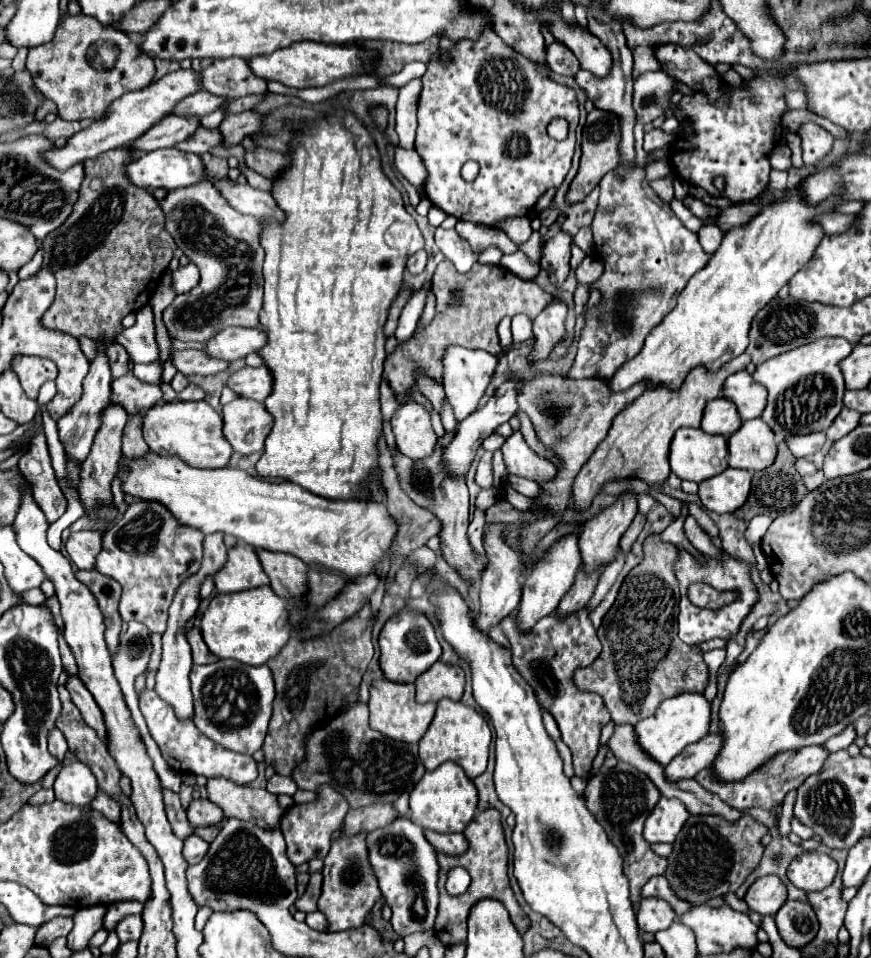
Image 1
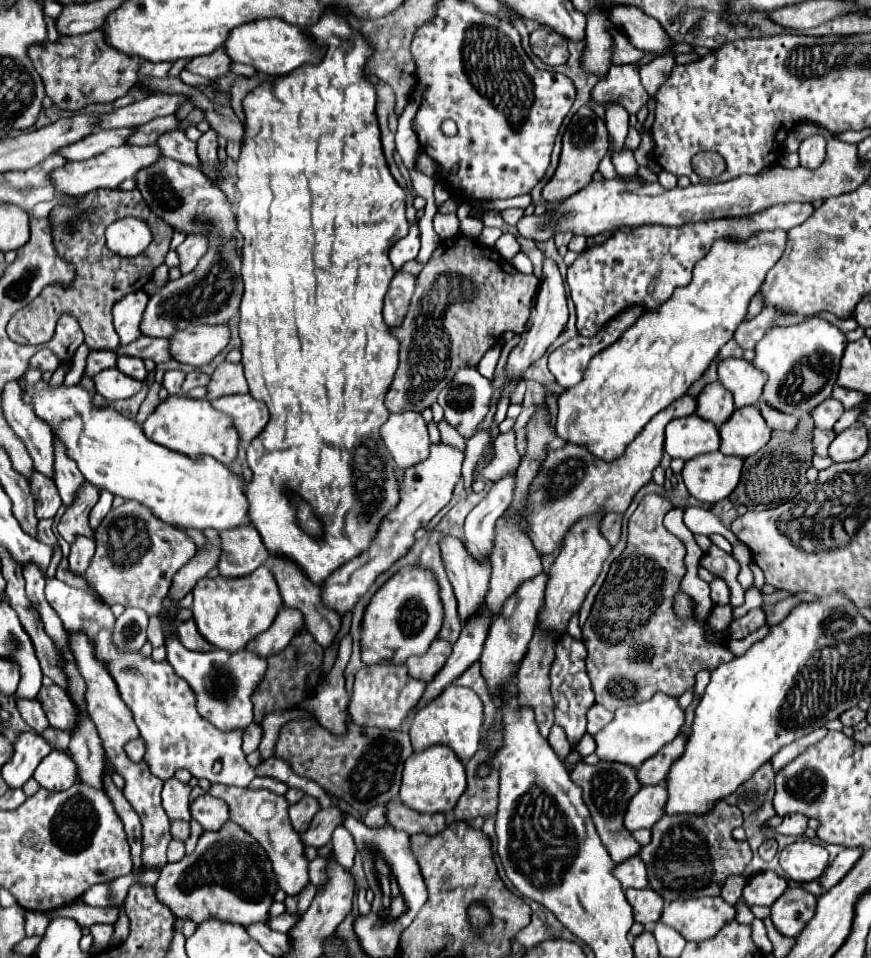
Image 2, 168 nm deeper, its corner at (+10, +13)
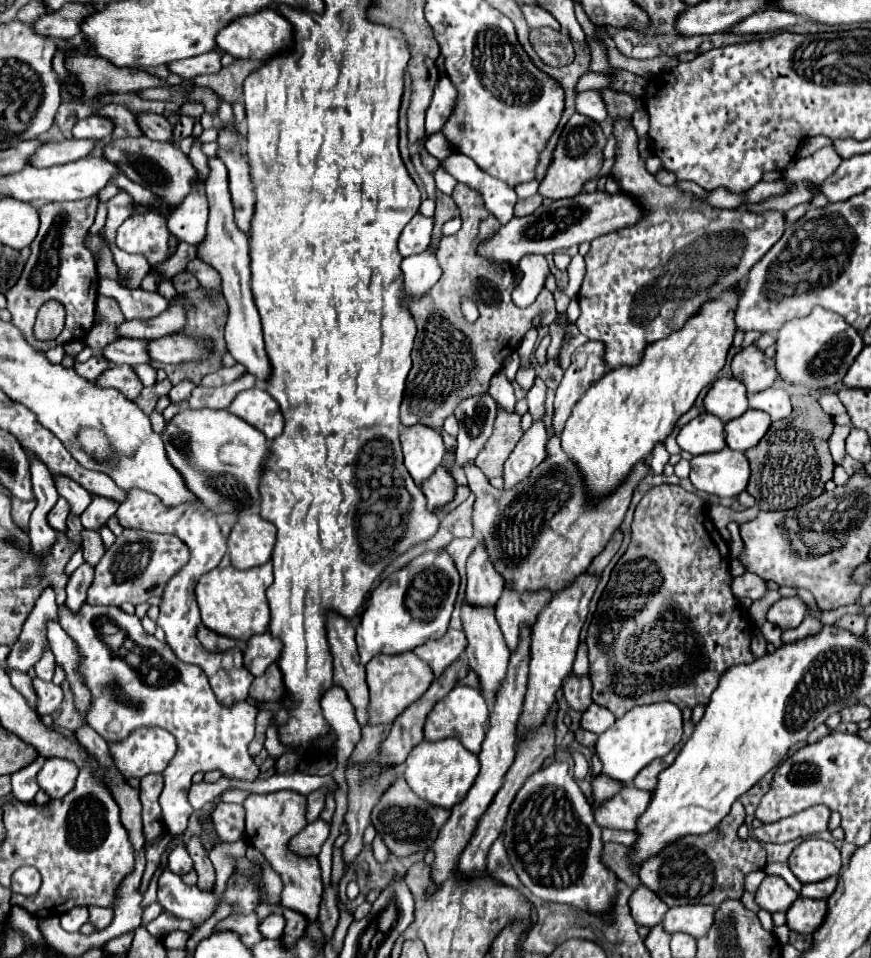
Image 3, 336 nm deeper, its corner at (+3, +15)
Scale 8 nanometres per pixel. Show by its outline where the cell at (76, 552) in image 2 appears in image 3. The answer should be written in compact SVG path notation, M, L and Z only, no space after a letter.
M88 563L80 565L74 575L70 577L68 585L66 585L66 593L68 593L68 609L72 609L72 613L76 613L76 609L80 609L80 605L84 605L86 601L86 591L92 583L92 577L94 577L94 569L88 567Z

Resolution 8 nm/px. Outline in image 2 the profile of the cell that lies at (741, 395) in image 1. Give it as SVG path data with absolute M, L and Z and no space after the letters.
M729 357L719 363L719 381L733 393L735 407L747 407L759 401L765 373L757 371L745 359Z

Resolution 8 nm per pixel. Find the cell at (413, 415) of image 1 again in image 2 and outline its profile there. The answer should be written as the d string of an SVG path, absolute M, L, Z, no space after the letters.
M417 411L391 413L381 427L381 437L401 469L411 467L429 455L431 441L427 425Z

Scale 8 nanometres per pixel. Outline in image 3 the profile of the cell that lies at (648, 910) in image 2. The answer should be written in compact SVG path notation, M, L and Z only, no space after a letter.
M638 885L630 897L630 913L638 925L654 927L662 923L666 911L668 907L664 905L664 901L660 901L660 897L656 897L656 893L652 893L644 885Z

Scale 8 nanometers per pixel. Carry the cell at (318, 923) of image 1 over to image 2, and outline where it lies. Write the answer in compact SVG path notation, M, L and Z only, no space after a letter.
M283 913L279 917L271 917L269 919L269 927L275 929L275 931L281 931L281 933L289 933L295 927L295 923L299 921L299 917L301 915L287 915L287 913Z

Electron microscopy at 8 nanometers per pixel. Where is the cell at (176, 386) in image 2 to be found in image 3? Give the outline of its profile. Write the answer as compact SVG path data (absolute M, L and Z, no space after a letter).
M182 381L182 383L178 383L178 385L174 385L172 387L172 391L170 391L170 401L172 403L180 403L180 401L186 401L188 397L190 397L190 391L194 389L194 383L190 383L190 381Z

